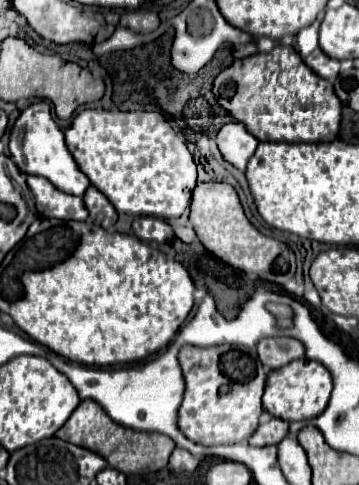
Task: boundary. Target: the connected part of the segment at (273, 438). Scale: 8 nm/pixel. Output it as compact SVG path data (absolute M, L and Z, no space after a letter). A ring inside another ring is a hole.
M271 418L269 422L261 424L253 436L249 438L251 446L267 446L267 444L279 444L289 432L289 422L279 420L279 418Z

